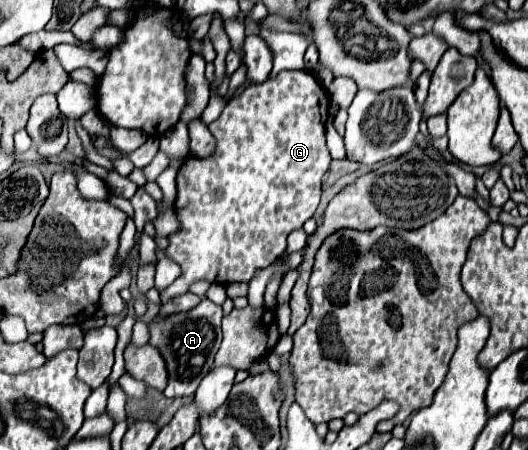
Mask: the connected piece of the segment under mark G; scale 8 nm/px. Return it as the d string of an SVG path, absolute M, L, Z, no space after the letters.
M281 71L275 79L249 85L237 99L231 99L221 117L209 123L215 137L215 151L207 157L189 155L177 171L175 215L179 231L171 233L165 257L181 267L181 275L161 293L161 301L179 297L195 281L247 283L255 269L267 267L283 255L287 235L301 229L313 217L321 199L321 181L329 169L331 155L325 145L325 121L329 117L329 95L309 71Z

